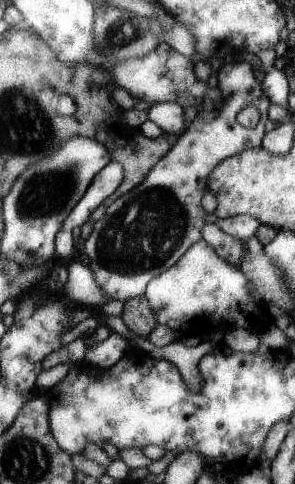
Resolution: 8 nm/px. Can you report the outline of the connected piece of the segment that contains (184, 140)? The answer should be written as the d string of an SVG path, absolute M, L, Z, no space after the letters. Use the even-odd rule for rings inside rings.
M245 61L226 64L220 70L220 80L224 80L220 88L226 96L221 105L214 110L199 111L190 126L179 136L174 148L149 172L145 181L113 202L106 208L103 217L94 222L86 240L86 254L90 256L90 267L97 281L110 295L110 300L124 303L131 298L144 295L153 278L176 265L192 246L202 240L202 228L206 226L207 214L202 208L202 198L210 191L209 180L213 170L228 157L240 154L248 148L263 146L262 140L268 132L266 122L272 120L269 116L272 103L262 90L260 79L260 72L253 64ZM250 104L256 104L262 112L260 124L253 129L242 126L237 119L238 113Z

